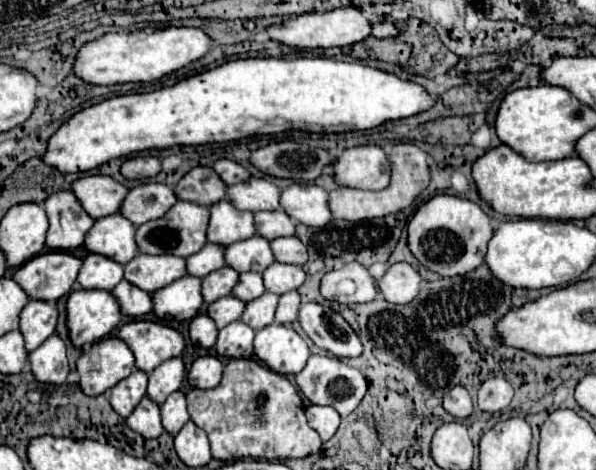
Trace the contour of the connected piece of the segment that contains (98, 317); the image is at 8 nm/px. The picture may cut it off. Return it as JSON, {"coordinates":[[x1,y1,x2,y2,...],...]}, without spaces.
{"coordinates":[[79,289,67,301,67,327,75,347,95,343,121,323,121,305,111,291]]}

